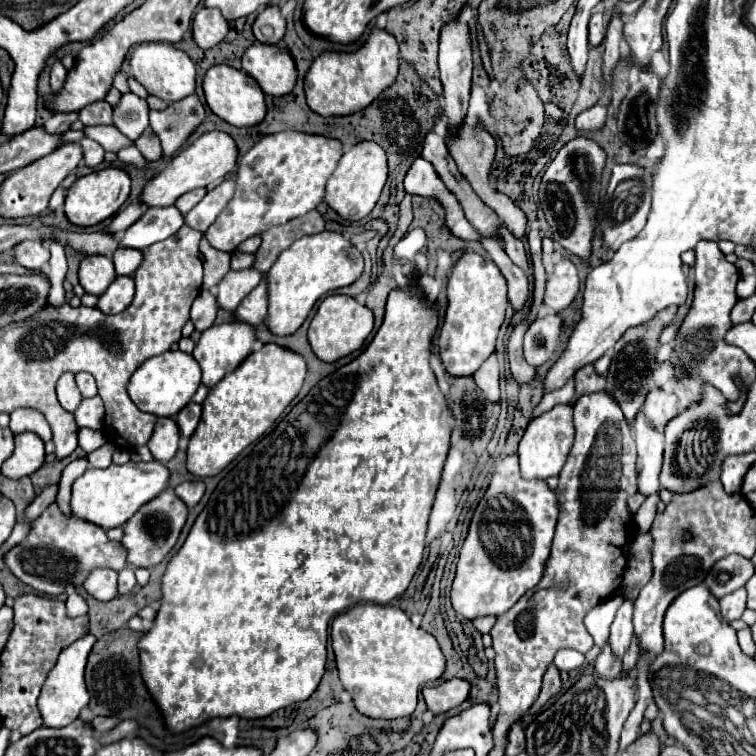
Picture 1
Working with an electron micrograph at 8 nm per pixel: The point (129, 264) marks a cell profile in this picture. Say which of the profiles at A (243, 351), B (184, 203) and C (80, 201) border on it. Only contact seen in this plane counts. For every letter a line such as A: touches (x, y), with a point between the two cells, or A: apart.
A: apart
B: apart
C: apart

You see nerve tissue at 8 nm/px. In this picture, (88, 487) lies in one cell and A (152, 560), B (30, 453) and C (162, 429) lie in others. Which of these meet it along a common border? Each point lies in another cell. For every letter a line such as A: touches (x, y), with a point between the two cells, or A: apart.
A: touches (141, 505)
B: apart
C: touches (159, 461)

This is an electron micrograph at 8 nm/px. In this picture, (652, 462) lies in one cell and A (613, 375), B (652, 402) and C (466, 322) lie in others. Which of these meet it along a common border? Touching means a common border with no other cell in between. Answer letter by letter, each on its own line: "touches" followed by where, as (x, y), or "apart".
A: touches (635, 417)
B: touches (650, 423)
C: apart

